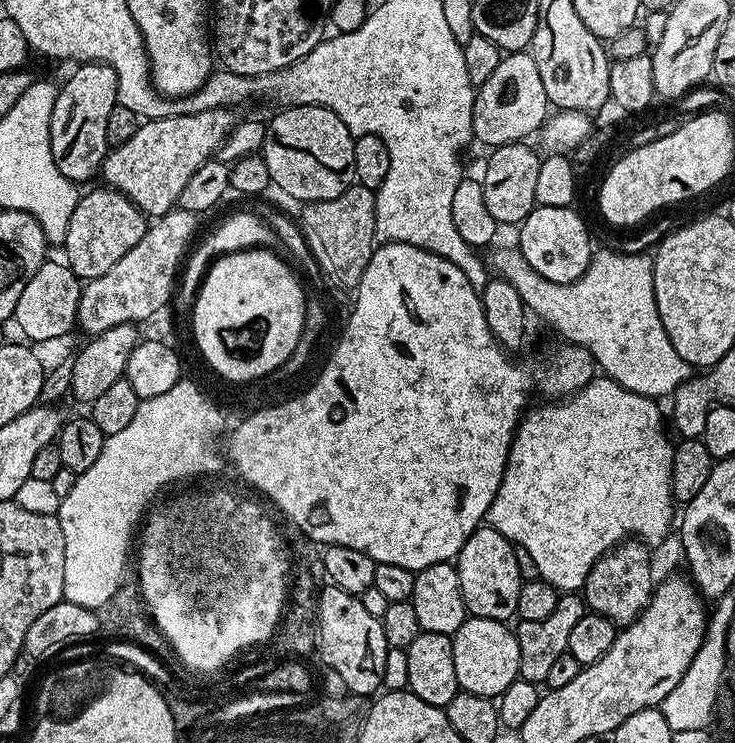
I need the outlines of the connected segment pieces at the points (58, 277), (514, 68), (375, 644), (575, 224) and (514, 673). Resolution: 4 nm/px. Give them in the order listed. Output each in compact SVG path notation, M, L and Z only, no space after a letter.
M45 259L34 278L26 282L26 290L22 290L22 298L18 298L16 303L14 321L16 320L21 334L25 336L21 336L25 341L60 340L71 328L77 327L76 315L80 305L82 281L72 273L67 263L57 260Z
M528 50L501 55L494 74L478 85L475 94L472 135L487 146L527 141L531 132L532 135L539 133L550 115L546 86L542 86L542 77L538 74L538 62L534 62Z
M329 583L325 588L321 587L318 592L316 626L318 629L318 656L324 659L323 667L337 672L341 676L342 682L346 682L349 693L353 696L371 697L373 694L379 693L384 683L386 654L389 649L386 634L382 634L379 616L369 614L366 606L362 606L358 596Z
M537 206L518 226L522 258L526 258L542 278L550 278L550 282L574 282L592 261L594 245L583 218L574 209L572 206Z
M468 616L462 626L452 633L452 649L454 650L454 674L458 674L458 682L463 691L489 698L499 698L520 675L520 655L518 654L518 638L515 631L505 621L491 620L481 616Z

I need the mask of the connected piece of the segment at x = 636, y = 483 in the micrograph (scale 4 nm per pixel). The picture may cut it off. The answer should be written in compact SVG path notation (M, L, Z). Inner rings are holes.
M597 374L593 376L591 382L579 388L578 391L573 392L571 394L565 395L563 398L560 398L560 401L557 404L544 404L541 408L532 408L529 407L527 411L525 411L524 415L520 418L520 423L516 426L516 433L514 434L514 438L512 439L512 445L510 446L510 454L508 455L508 461L506 462L506 470L502 474L502 486L498 486L498 494L494 498L494 502L490 506L490 510L488 511L486 517L487 527L493 528L494 530L498 530L498 534L502 534L508 541L511 542L516 548L521 548L522 550L526 550L526 554L530 554L530 558L534 558L534 566L538 566L538 574L540 575L540 579L547 582L547 584L552 585L553 588L556 589L557 593L560 594L576 594L583 589L584 583L586 582L586 578L590 574L590 570L594 566L594 562L598 558L602 558L610 549L612 549L615 544L619 544L621 540L627 540L629 538L639 538L649 545L655 546L656 543L659 542L660 539L663 538L664 535L667 537L669 535L668 527L673 527L674 524L674 516L672 520L672 508L674 509L674 501L672 498L672 483L670 482L670 474L672 473L672 449L674 447L673 441L668 441L668 436L664 433L664 420L666 424L666 416L660 413L660 408L655 399L650 396L643 396L642 394L634 394L630 390L626 390L623 388L621 384L618 382L614 382L609 376L603 374Z

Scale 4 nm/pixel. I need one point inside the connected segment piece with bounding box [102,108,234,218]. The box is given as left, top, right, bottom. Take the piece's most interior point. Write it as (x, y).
(151, 169)

